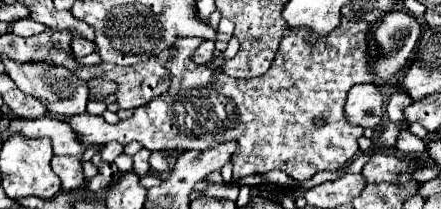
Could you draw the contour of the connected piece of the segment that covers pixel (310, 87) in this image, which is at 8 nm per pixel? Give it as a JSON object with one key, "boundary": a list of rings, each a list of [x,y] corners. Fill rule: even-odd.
{"boundary":[[[342,17],[342,23],[334,31],[330,31],[326,39],[318,39],[318,49],[312,49],[312,47],[306,47],[306,41],[304,41],[306,35],[302,35],[302,31],[290,31],[288,27],[282,33],[280,47],[266,75],[244,79],[244,81],[232,79],[218,69],[210,69],[208,65],[192,63],[194,47],[198,47],[204,39],[176,39],[174,43],[176,53],[166,65],[170,71],[170,87],[166,95],[160,95],[158,99],[152,99],[150,103],[138,107],[130,119],[118,121],[116,125],[106,123],[102,115],[88,115],[88,113],[74,115],[64,121],[72,127],[78,141],[82,141],[84,145],[106,145],[108,141],[118,141],[122,145],[128,145],[130,141],[138,141],[150,151],[164,151],[164,149],[176,149],[176,147],[206,149],[222,141],[236,139],[238,145],[242,147],[242,153],[234,157],[234,179],[280,169],[296,181],[306,181],[306,179],[312,179],[318,171],[342,169],[358,153],[358,137],[364,135],[364,129],[354,127],[346,121],[344,101],[352,85],[372,83],[370,69],[374,59],[366,55],[368,29],[370,25],[366,21],[354,23]],[[316,119],[322,121],[322,127],[316,127]]]}

